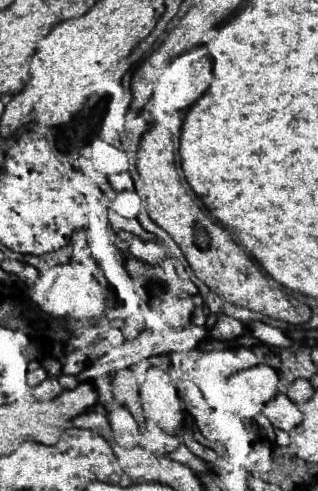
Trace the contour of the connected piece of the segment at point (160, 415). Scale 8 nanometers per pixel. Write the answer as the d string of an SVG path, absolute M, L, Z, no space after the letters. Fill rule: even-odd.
M150 367L138 391L146 417L166 431L176 431L182 419L182 411L176 387L172 385L168 373L160 367Z

